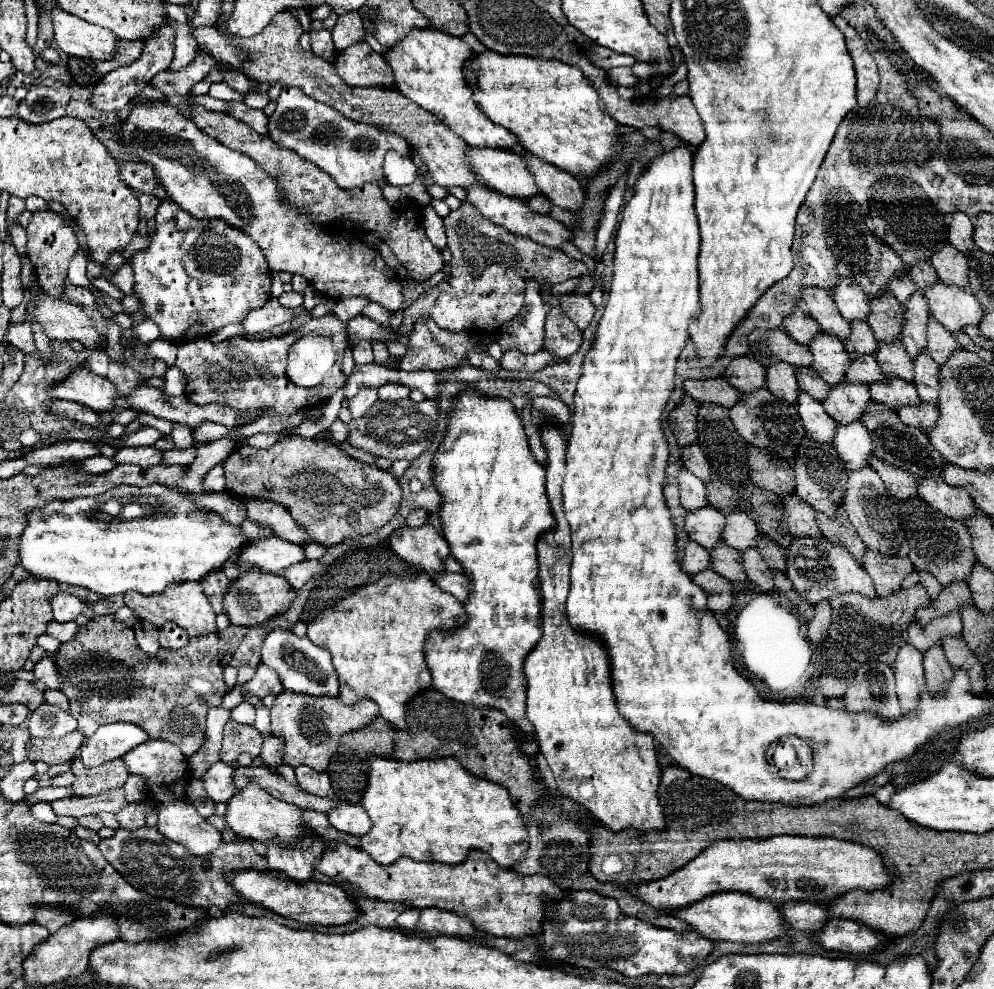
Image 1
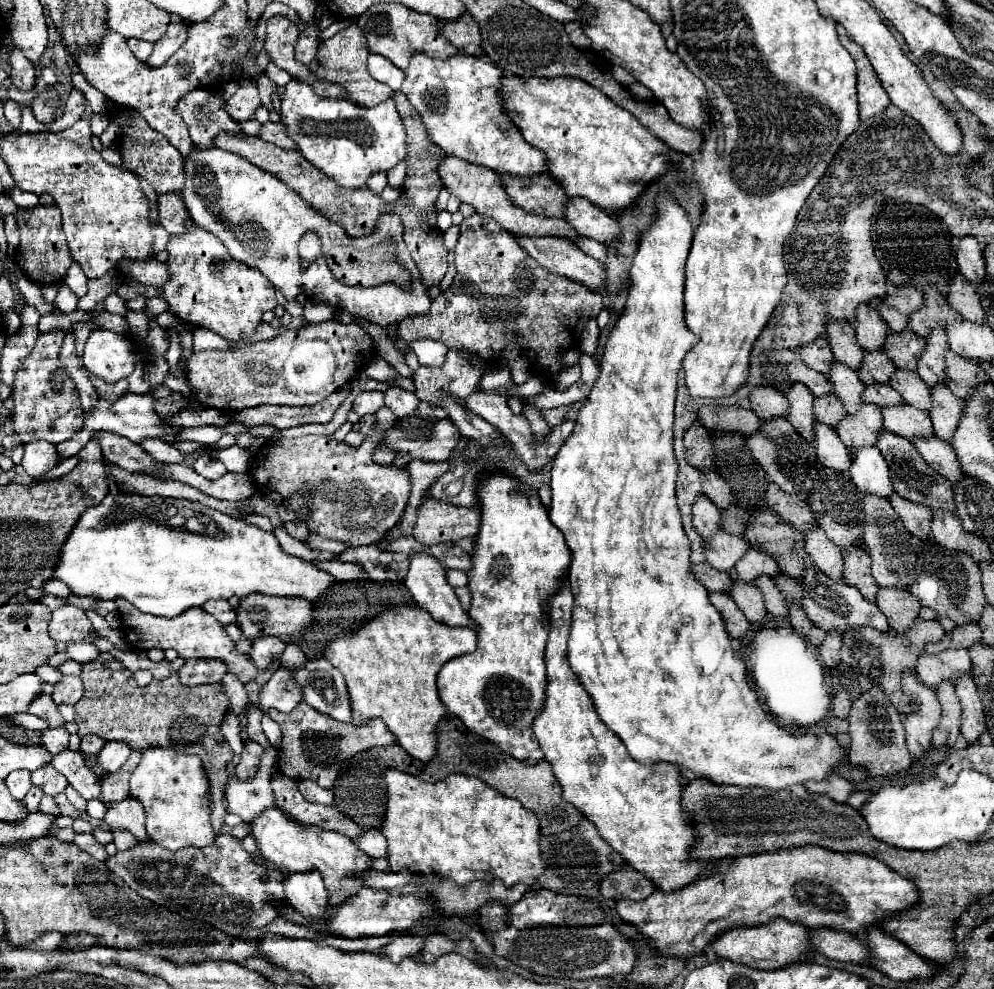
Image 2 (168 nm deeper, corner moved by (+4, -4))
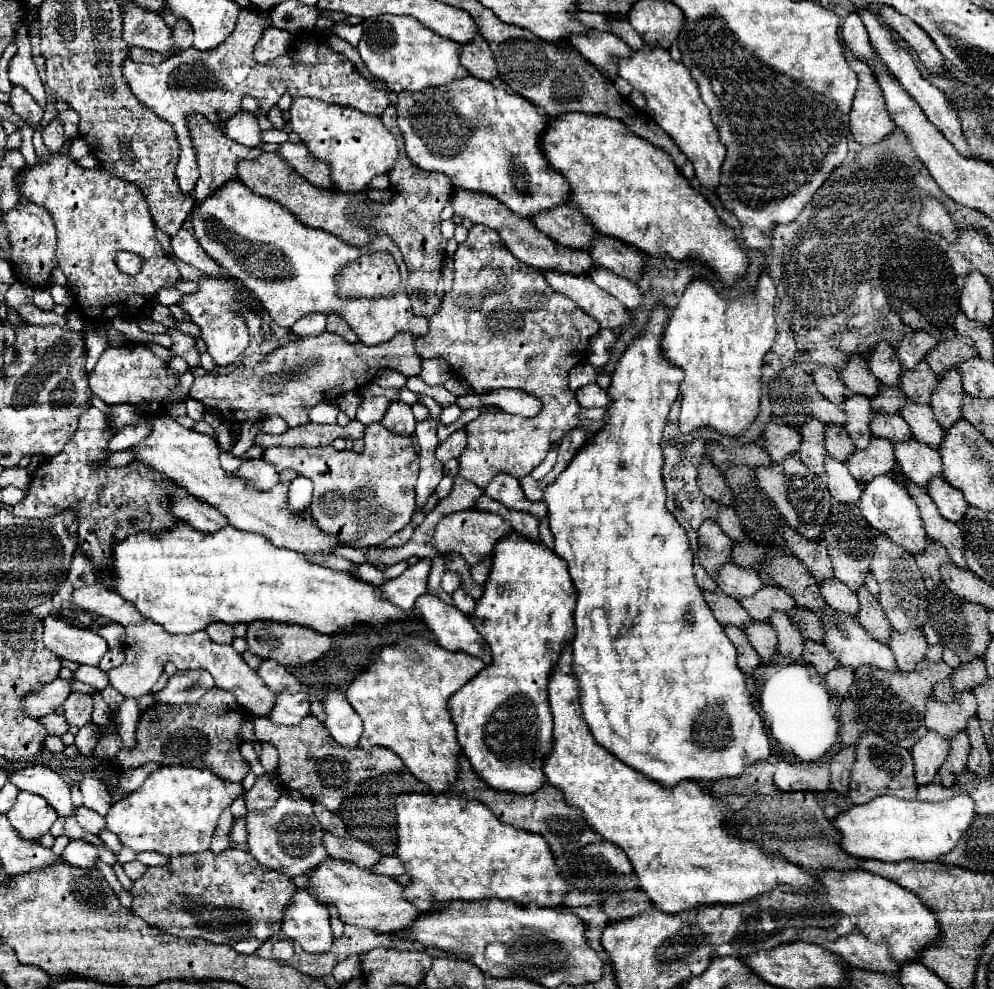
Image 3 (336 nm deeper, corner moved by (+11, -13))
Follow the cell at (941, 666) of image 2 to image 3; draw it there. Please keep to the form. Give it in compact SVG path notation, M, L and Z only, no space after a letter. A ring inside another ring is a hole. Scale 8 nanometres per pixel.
M962 693L954 703L940 703L936 697L930 697L926 711L926 727L938 733L944 739L952 739L956 733L966 731L968 721L976 717L978 703L974 693Z

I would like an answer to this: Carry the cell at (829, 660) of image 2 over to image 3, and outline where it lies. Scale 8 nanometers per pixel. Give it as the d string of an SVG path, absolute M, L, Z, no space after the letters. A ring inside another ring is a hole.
M838 667L834 671L830 671L826 677L826 689L830 693L838 693L838 697L848 697L850 695L850 687L854 685L854 671L846 669L846 667Z

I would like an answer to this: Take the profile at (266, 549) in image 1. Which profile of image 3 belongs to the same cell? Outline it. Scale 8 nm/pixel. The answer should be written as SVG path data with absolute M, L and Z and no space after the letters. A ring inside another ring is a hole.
M420 559L418 563L410 565L400 577L390 579L388 583L384 583L380 587L382 595L390 603L394 603L394 605L398 605L402 609L412 609L416 599L426 593L430 565L432 565L430 559Z

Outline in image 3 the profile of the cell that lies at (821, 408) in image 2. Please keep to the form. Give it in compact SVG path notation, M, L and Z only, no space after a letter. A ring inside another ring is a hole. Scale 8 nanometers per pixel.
M830 425L826 427L826 451L830 457L844 463L856 451L856 447L852 445L852 439L848 437L846 429L838 425Z

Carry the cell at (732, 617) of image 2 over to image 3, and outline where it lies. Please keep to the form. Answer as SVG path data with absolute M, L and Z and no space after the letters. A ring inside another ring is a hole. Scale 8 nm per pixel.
M724 627L724 629L726 629L728 639L734 643L736 651L738 651L738 667L742 669L742 673L752 675L762 665L762 659L758 657L758 653L750 645L750 641L748 641L746 633L742 633L742 629L738 629L738 627Z

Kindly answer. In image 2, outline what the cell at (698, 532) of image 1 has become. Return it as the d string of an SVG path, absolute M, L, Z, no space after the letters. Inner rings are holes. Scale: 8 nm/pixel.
M719 528L713 536L705 540L705 562L721 572L731 572L737 564L737 560L747 550L749 542L743 536L733 536Z

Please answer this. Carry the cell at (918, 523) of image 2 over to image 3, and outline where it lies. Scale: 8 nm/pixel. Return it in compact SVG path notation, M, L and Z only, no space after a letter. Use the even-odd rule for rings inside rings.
M928 541L928 549L926 549L922 555L916 557L916 563L918 563L918 567L922 569L922 573L924 573L924 577L926 577L926 589L928 589L930 593L934 593L934 591L940 587L940 583L942 583L940 565L950 563L948 553L944 551L942 545Z

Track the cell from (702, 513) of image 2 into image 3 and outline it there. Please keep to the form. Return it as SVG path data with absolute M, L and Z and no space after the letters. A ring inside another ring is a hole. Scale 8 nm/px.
M704 521L702 527L698 529L700 539L698 541L698 563L706 569L710 577L714 577L722 565L732 561L732 539L720 529L718 523L714 521Z

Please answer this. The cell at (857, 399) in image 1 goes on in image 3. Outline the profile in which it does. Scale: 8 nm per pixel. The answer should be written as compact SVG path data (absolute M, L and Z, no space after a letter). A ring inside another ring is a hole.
M872 437L868 449L856 451L846 461L846 467L858 483L868 483L872 477L894 473L896 457L892 453L892 443L880 437Z

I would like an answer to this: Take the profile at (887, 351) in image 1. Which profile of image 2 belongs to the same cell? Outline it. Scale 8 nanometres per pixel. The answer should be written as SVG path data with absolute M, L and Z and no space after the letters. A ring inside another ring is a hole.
M897 368L889 380L891 388L895 388L905 402L915 404L921 410L931 408L931 398L929 398L929 386L911 370L901 370Z

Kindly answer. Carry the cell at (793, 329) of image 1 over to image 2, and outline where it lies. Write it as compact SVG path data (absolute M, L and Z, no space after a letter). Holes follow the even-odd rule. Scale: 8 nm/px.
M825 338L813 340L811 344L799 348L797 352L799 352L801 360L803 360L809 368L813 368L813 370L817 370L817 372L821 372L821 374L827 374L827 370L829 370L827 366L833 362L833 354L831 354L829 344L827 344Z

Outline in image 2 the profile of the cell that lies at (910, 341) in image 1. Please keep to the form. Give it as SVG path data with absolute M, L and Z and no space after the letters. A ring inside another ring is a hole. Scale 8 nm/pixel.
M935 326L929 338L925 340L923 354L917 360L917 374L927 382L927 386L945 382L945 372L943 372L945 350L947 350L947 334L941 326Z

